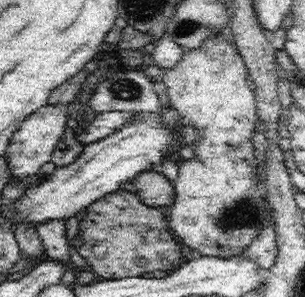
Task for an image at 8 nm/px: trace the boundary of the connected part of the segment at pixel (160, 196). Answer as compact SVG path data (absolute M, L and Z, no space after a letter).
M159 170L142 171L132 182L134 192L149 207L169 206L174 202L173 182Z

